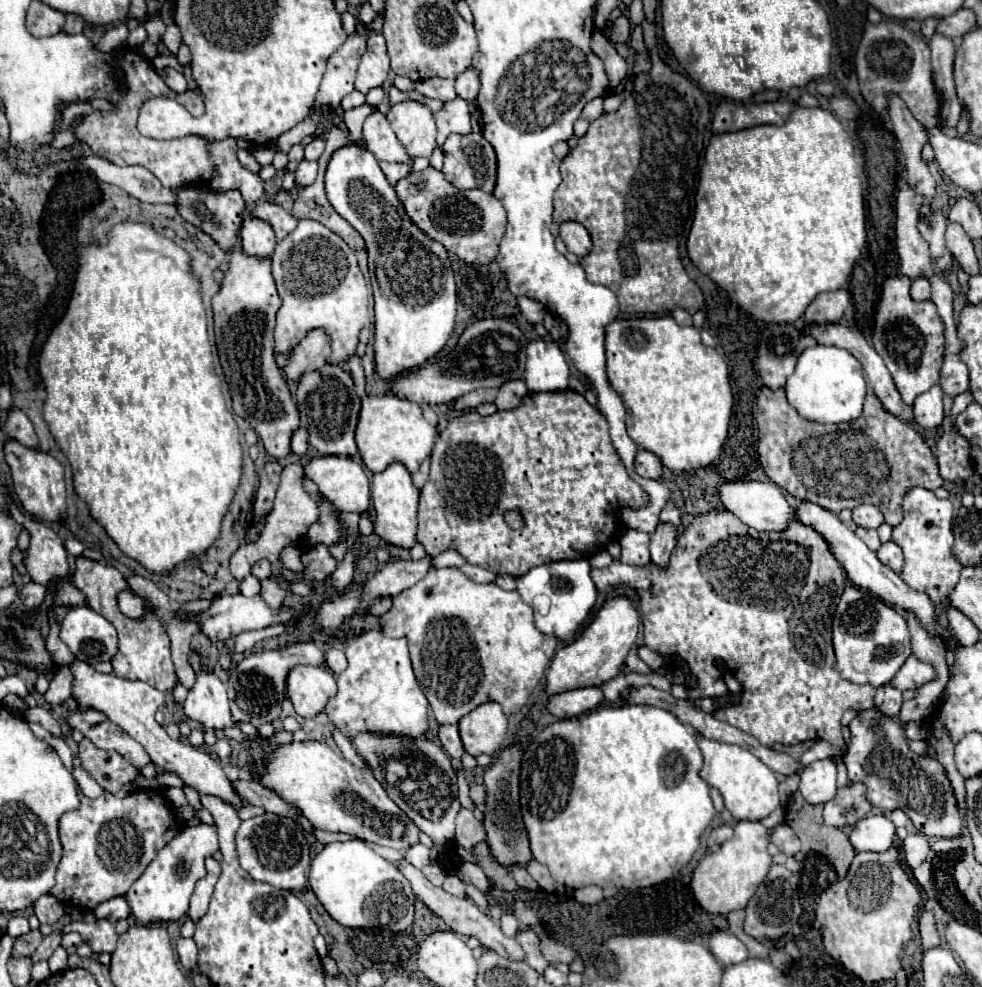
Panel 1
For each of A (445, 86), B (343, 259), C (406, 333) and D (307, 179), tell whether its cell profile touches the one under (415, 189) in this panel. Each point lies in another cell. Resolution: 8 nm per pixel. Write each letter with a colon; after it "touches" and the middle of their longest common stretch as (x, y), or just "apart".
A: apart
B: apart
C: touches (415, 223)
D: apart

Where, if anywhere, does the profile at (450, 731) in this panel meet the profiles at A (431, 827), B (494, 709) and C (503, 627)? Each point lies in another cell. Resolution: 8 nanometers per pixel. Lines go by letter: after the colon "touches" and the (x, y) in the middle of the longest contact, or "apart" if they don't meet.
A: touches (444, 750)
B: touches (460, 738)
C: touches (449, 723)

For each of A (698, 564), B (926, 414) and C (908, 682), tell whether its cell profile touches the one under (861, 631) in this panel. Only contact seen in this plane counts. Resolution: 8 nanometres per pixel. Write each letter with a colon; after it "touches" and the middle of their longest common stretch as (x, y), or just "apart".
A: touches (834, 650)
B: apart
C: touches (899, 668)

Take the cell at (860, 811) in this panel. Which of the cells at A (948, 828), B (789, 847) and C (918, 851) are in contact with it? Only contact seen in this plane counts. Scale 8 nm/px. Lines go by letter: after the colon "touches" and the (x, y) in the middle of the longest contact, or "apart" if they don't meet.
A: touches (866, 792)
B: apart
C: apart

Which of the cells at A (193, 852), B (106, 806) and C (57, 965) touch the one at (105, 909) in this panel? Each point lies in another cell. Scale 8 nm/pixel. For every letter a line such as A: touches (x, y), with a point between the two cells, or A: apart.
A: touches (128, 903)
B: touches (107, 900)
C: apart

